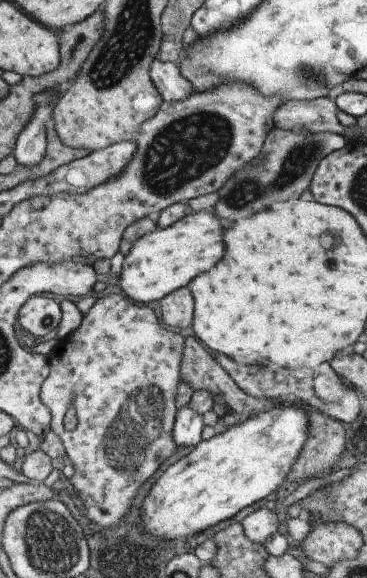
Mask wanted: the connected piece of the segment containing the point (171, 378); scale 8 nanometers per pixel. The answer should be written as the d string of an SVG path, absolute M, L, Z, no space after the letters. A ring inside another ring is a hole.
M116 292L96 298L89 311L82 316L79 326L71 335L59 339L47 356L49 373L46 380L41 383L39 398L50 412L48 428L59 437L67 458L73 463L71 466L74 468L74 473L70 476L69 482L75 492L79 506L85 509L86 517L99 524L99 526L115 526L125 516L131 502L135 500L135 494L137 494L139 486L147 480L147 476L151 476L157 470L157 466L161 462L173 454L177 447L172 439L172 426L176 415L174 400L177 384L180 383L179 364L182 358L183 344L184 338L179 334L159 326L157 316L155 316L153 310L143 306L139 307L139 305L136 306L131 299L123 296L121 292L120 294ZM69 406L75 410L75 422L77 422L75 428L71 431L63 428L63 416L67 414Z

